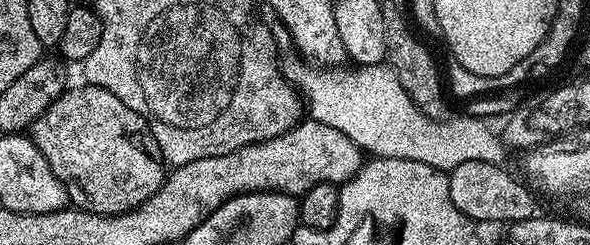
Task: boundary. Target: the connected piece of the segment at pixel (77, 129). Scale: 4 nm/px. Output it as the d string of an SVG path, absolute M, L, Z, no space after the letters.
M81 84L75 90L67 89L35 121L38 130L28 130L36 148L48 160L48 168L66 186L67 195L74 198L79 207L91 210L93 214L123 214L135 210L144 200L148 200L162 186L168 173L160 148L150 131L150 125L141 118L124 100L112 96L99 86Z

